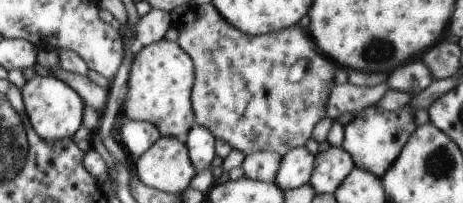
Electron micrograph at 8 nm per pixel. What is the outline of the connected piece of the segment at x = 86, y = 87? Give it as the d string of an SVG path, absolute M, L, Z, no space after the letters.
M61 66L57 68L51 68L55 72L55 77L59 80L65 81L79 96L83 99L84 104L91 104L97 114L103 115L103 112L107 106L107 98L109 89L104 89L92 82L87 76L81 76L80 74L73 74L68 70L63 70Z

